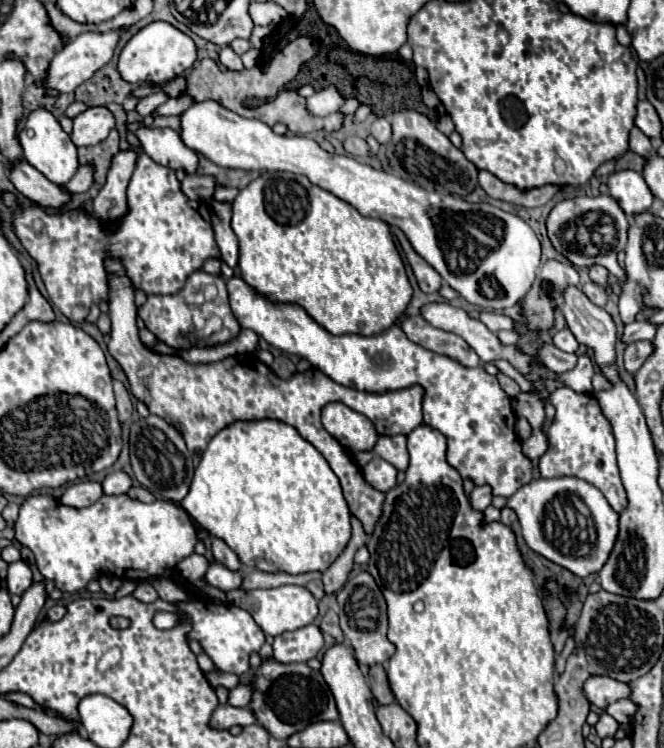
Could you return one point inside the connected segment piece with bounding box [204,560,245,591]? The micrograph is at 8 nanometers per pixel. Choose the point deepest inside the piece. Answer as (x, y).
(220, 577)

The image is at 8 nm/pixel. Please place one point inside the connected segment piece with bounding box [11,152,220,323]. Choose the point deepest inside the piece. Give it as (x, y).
(161, 240)

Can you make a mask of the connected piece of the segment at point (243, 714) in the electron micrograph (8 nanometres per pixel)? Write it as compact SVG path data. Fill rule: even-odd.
M219 705L213 713L211 725L217 729L229 729L233 725L242 727L256 723L256 718L251 722L251 709L249 707L233 707L233 705Z

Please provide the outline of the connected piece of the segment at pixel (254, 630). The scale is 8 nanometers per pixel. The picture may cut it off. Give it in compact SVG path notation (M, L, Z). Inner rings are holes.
M191 591L188 593L191 599L175 603L175 607L177 607L175 613L159 611L155 614L153 618L155 627L157 629L173 629L181 621L181 617L187 617L191 623L191 631L187 633L187 639L199 641L201 647L205 649L205 653L217 665L217 669L221 669L225 673L235 673L235 675L247 673L249 671L249 655L257 653L261 649L261 645L265 643L265 633L259 629L259 625L255 625L253 617L247 611L243 611L239 607L212 605L211 601L197 599L196 594L191 594Z

